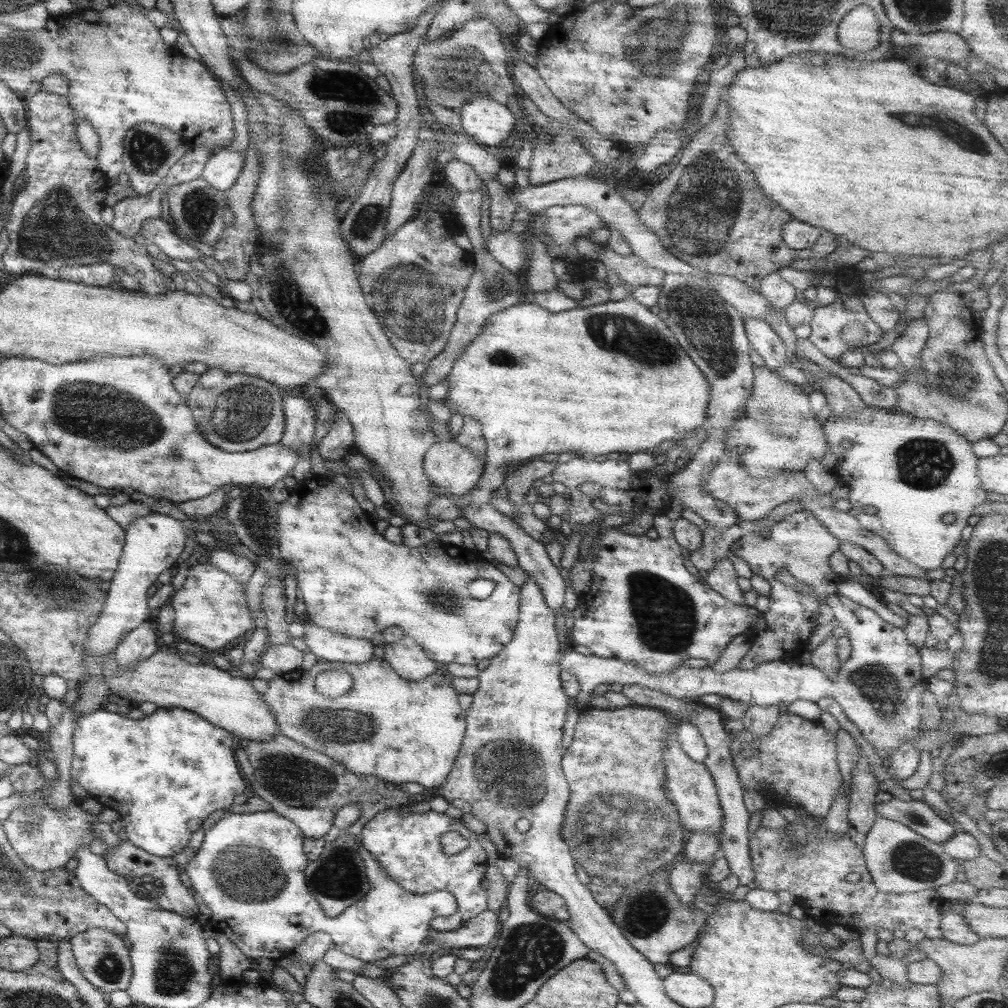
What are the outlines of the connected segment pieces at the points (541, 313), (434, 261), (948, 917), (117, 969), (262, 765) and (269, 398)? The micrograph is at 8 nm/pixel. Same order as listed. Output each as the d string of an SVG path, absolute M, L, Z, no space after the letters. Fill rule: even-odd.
M632 295L618 301L609 300L596 306L578 306L572 310L560 311L560 314L552 314L552 311L534 303L518 303L506 310L491 314L486 327L454 362L454 366L450 369L443 384L447 388L447 396L443 403L448 406L450 411L456 411L462 417L473 418L482 426L481 431L485 440L485 469L476 489L464 494L474 504L491 502L493 493L503 484L508 467L514 463L522 464L527 460L535 459L536 456L542 456L542 454L574 452L580 456L592 454L597 458L604 458L604 455L610 454L610 452L651 453L654 448L658 448L666 440L680 444L689 434L693 434L693 430L702 429L705 425L710 398L709 382L689 354L678 344L674 333L668 329L668 326L657 314L634 300Z
M427 205L422 209L419 217L410 219L396 232L384 239L384 242L364 256L360 262L359 281L365 296L368 308L375 312L380 320L382 330L391 340L398 354L411 365L416 362L429 362L438 356L446 346L450 331L456 323L456 316L462 304L465 288L475 271L473 255L454 243L452 237L435 238L426 231L426 223L432 218L442 216L440 211Z
M953 902L950 910L941 914L940 928L943 931L942 939L954 944L968 946L974 944L979 936L969 928L963 917L963 906L966 902Z
M92 927L69 939L76 964L84 978L99 988L106 996L115 990L126 990L131 981L133 968L129 957L129 945L123 936L102 928Z
M280 734L275 735L274 738L271 738L270 740L265 740L264 742L252 742L248 744L244 748L245 752L248 752L248 758L252 760L252 766L254 766L254 770L256 770L256 782L258 784L264 784L264 788L268 790L268 792L272 792L272 794L276 794L282 802L285 804L288 804L290 808L294 809L305 809L305 808L320 808L320 809L329 809L330 811L334 813L338 813L342 807L346 805L358 805L360 807L360 816L358 817L358 822L368 822L369 820L372 820L376 814L386 811L388 809L397 809L392 808L392 806L400 806L400 804L406 804L406 802L409 803L410 801L410 795L403 791L402 789L399 789L397 785L393 785L392 783L386 782L385 780L382 780L381 778L376 777L364 777L360 776L354 773L351 773L344 765L341 765L339 762L336 762L332 757L326 756L324 753L318 752L317 750L312 750L309 748L306 748L305 746L302 746L299 742L293 741L291 738L282 736Z
M202 368L196 384L192 387L185 402L190 407L197 429L206 436L208 442L220 450L242 453L256 450L261 446L273 445L281 439L285 416L283 415L283 392L271 382L252 375L228 374L221 368Z

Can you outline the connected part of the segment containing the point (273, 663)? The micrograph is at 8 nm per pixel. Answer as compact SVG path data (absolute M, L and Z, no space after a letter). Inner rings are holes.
M292 643L275 644L263 650L256 666L280 674L298 670L303 663L304 653L294 647Z

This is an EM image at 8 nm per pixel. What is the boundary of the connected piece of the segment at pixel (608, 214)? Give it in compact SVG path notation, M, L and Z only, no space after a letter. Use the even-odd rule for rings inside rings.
M583 176L582 178L570 178L556 180L555 182L541 185L529 186L528 188L514 188L509 190L508 196L517 204L517 208L526 209L532 215L539 215L543 210L551 206L564 205L582 205L588 207L596 213L605 222L607 227L615 228L628 242L632 254L636 255L647 265L659 268L666 273L698 273L697 269L692 268L689 264L682 262L673 254L670 254L660 239L649 228L641 223L637 211L632 208L630 203L622 197L616 188L605 180L598 180Z

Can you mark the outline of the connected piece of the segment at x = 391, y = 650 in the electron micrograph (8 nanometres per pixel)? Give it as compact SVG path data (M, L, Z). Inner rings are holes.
M404 635L396 643L385 643L384 660L400 677L418 682L441 671L441 666L421 650L413 638Z

